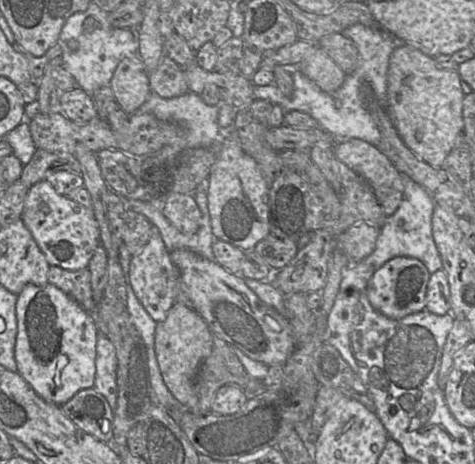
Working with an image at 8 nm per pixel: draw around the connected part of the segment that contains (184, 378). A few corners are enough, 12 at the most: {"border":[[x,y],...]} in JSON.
{"border":[[175,302],[157,322],[163,381],[188,409],[195,379],[213,352],[206,321]]}

